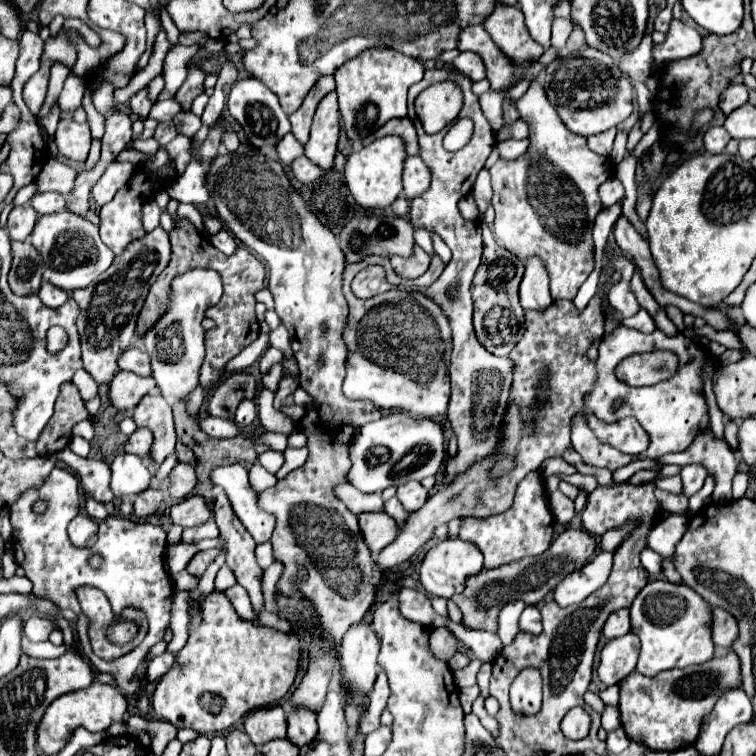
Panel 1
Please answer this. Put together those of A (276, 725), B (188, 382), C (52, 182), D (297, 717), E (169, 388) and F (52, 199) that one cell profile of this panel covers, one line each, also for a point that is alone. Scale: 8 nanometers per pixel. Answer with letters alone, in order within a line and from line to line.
A
B E
C
D
F

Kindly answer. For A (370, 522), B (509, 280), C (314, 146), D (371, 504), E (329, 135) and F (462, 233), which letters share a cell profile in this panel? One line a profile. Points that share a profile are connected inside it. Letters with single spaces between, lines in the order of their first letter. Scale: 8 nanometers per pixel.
A
B
C E
D
F

